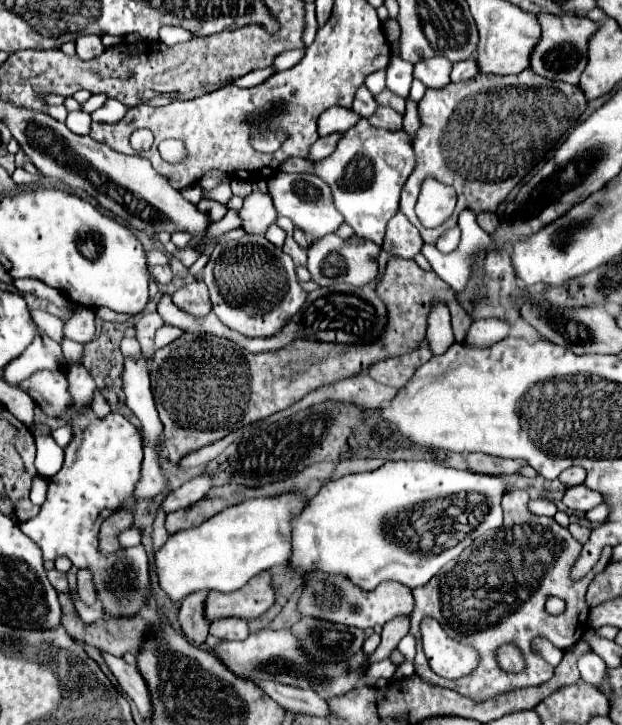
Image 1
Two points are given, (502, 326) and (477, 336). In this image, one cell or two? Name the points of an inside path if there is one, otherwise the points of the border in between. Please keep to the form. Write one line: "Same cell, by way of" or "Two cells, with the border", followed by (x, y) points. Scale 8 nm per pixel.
Same cell, by way of (490, 333)

